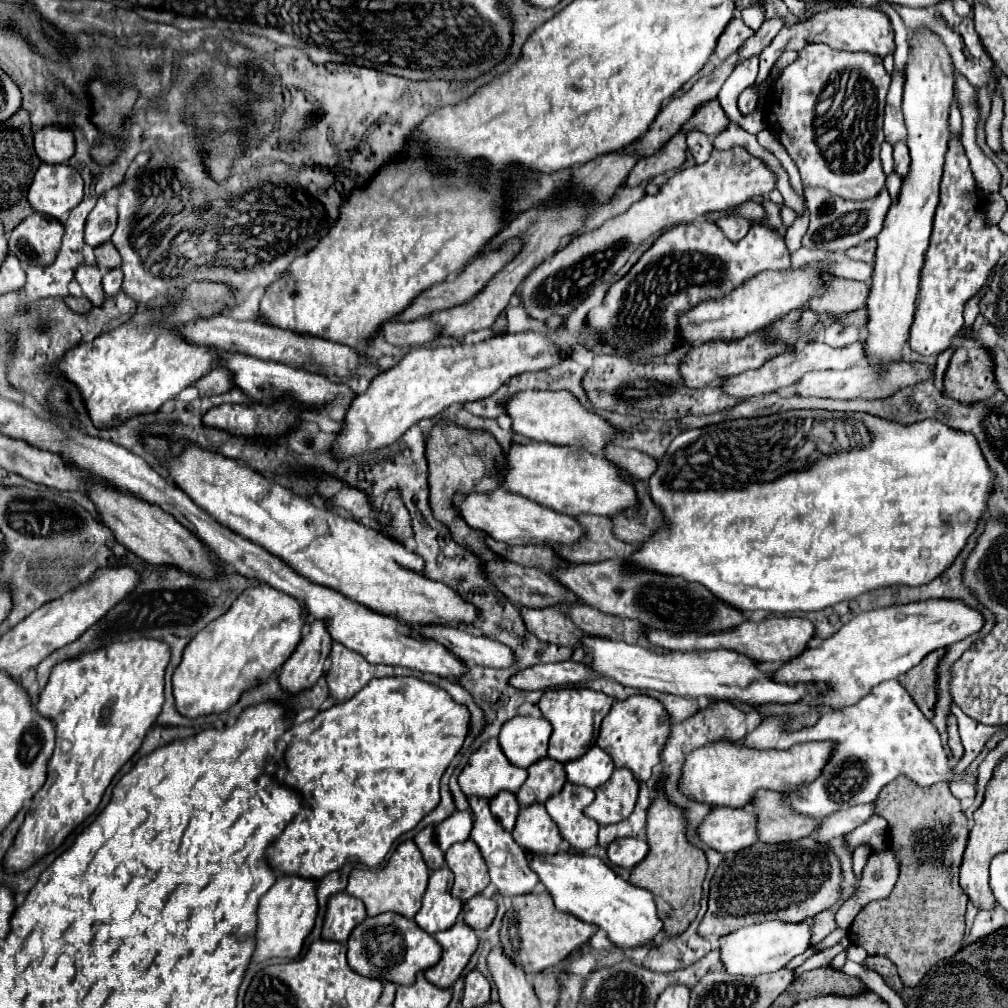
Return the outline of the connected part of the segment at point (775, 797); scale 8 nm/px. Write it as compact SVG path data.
M758 790L752 806L758 818L758 842L778 844L800 840L804 836L812 836L812 828L820 824L818 820L808 820L808 816L796 816L796 812L788 812L788 808L780 804L780 792L774 790Z

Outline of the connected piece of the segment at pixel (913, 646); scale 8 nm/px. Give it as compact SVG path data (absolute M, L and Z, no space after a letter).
M924 600L862 612L844 624L836 634L828 636L818 648L808 648L800 656L784 662L772 676L772 680L780 684L824 682L828 684L828 692L822 692L820 696L808 694L798 704L758 706L762 720L784 718L786 732L814 726L820 718L818 706L828 706L832 710L854 706L858 700L868 696L876 684L906 674L932 650L950 646L974 632L980 632L982 624L982 616L960 600Z

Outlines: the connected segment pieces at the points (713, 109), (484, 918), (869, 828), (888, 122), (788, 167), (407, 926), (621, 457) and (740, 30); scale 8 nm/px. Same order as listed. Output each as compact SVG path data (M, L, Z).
M710 100L698 106L698 110L692 114L692 118L682 126L682 132L692 132L700 130L708 134L710 138L720 134L728 126L728 118L720 106L718 100Z
M478 894L470 900L464 902L462 908L462 920L472 928L472 930L484 930L492 924L496 916L496 900L488 894Z
M870 816L868 822L864 822L862 826L858 826L856 830L852 830L846 836L846 846L848 850L856 850L860 844L868 844L874 852L884 850L884 832L886 832L886 824L882 816Z
M892 74L892 84L886 100L886 114L884 114L884 134L886 142L890 144L906 140L906 126L902 116L902 88L904 88L904 76Z
M764 128L756 138L758 138L760 146L764 146L766 150L770 150L770 152L772 152L780 162L782 162L784 170L786 170L786 172L788 172L788 176L790 176L790 184L792 184L792 188L794 188L798 194L802 194L802 180L800 180L798 168L796 168L796 164L792 162L792 158L788 156L788 152L784 150L784 146L780 144L780 140L778 140L776 132L772 132L770 128Z
M384 912L378 916L366 918L362 924L358 924L352 930L352 936L348 938L350 968L354 972L360 972L362 976L392 982L392 984L410 986L416 974L436 964L440 956L442 956L442 948L436 942L436 938L424 932L414 920L408 920L396 912Z
M608 444L604 448L604 458L616 464L618 468L622 468L624 472L632 472L632 476L640 476L640 480L648 480L648 476L652 476L652 472L656 470L656 460L652 460L650 456L644 456L638 450L620 448L616 444Z
M740 16L732 18L732 20L728 22L728 26L724 28L722 36L718 38L718 44L716 44L716 48L714 48L716 58L718 58L718 60L726 60L730 54L734 54L734 52L740 48L740 44L742 44L748 36L752 36L752 30L742 22L742 18L740 18Z

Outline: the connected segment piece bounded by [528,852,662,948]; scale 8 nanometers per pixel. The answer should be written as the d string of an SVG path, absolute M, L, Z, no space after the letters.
M528 854L528 866L538 874L540 882L550 892L558 910L574 914L584 922L592 922L606 930L608 938L618 948L652 946L656 934L662 932L662 922L656 916L656 906L648 890L628 884L622 876L610 870L598 856L588 854Z

